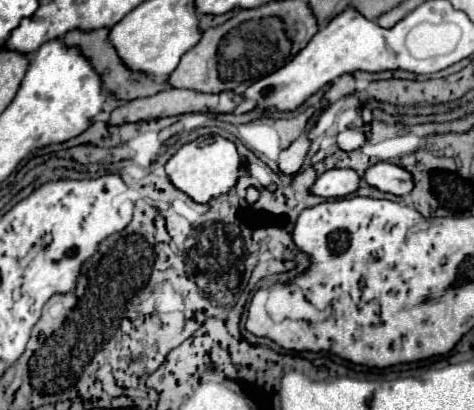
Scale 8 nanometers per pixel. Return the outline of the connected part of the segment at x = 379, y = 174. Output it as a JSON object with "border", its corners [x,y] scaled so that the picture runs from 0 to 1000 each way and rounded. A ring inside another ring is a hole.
{"border":[[[793,398],[768,422],[768,441],[810,471],[827,476],[861,476],[873,456],[873,437],[865,417],[831,398]]]}

